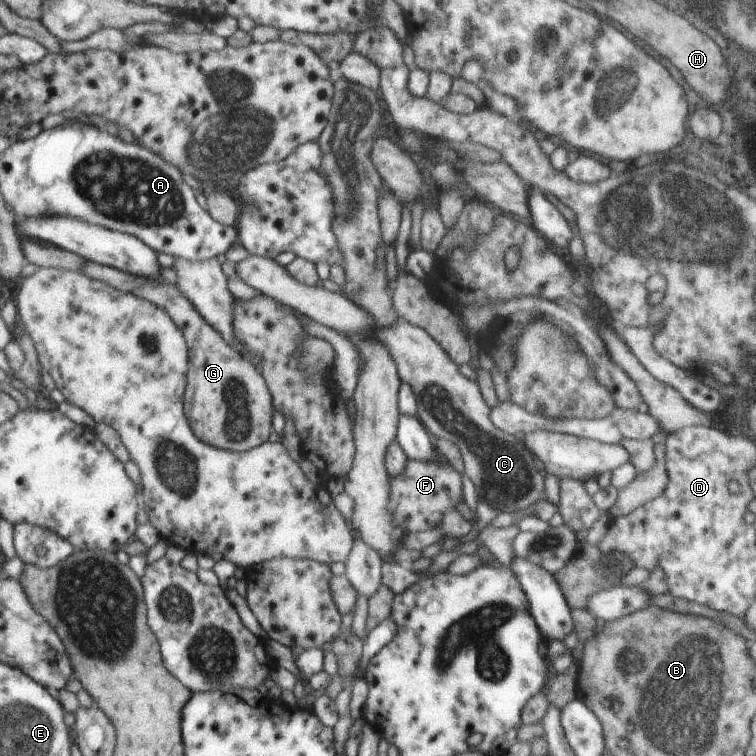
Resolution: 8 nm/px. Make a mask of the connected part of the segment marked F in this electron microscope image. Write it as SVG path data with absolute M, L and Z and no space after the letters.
M441 457L437 463L408 460L404 472L393 477L392 501L396 504L397 525L400 525L405 533L432 531L445 510L451 510L455 504L463 501L461 476Z

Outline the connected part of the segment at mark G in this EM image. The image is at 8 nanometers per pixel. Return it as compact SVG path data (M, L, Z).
M89 261L83 268L83 272L93 279L104 281L106 284L120 289L122 292L135 293L137 297L153 302L158 308L165 310L184 333L192 357L189 368L189 388L186 389L185 394L185 413L188 420L193 422L193 433L201 441L230 452L246 452L267 442L271 433L271 412L273 412L267 382L257 366L225 342L221 334L195 309L188 297L180 292L176 284L169 284L165 280L157 281L148 277L139 277L92 261Z

